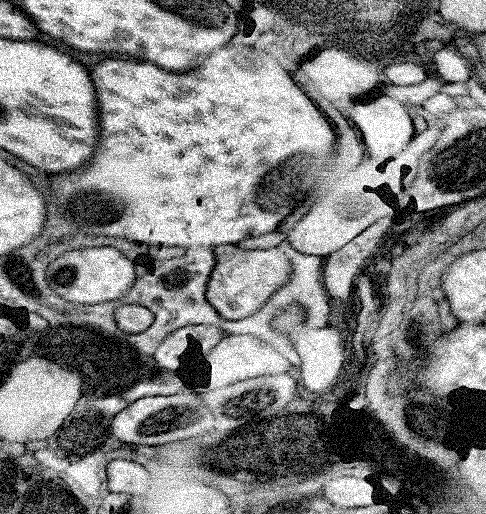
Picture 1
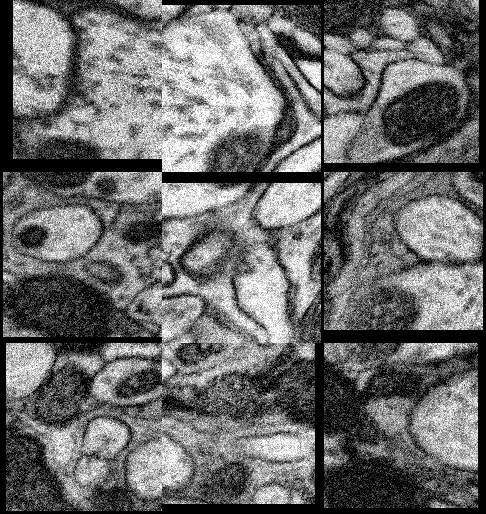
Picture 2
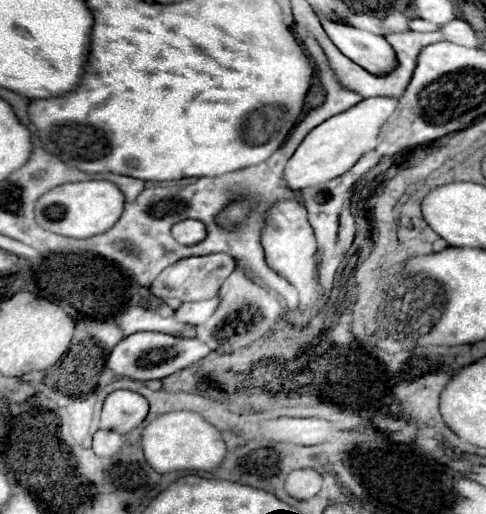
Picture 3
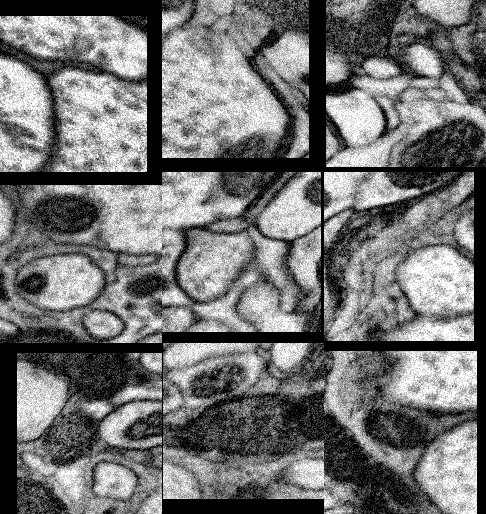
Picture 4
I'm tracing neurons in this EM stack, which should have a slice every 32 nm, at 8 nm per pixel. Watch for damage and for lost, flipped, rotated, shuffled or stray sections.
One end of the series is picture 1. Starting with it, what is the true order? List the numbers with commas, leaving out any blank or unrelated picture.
1, 4, 2, 3

